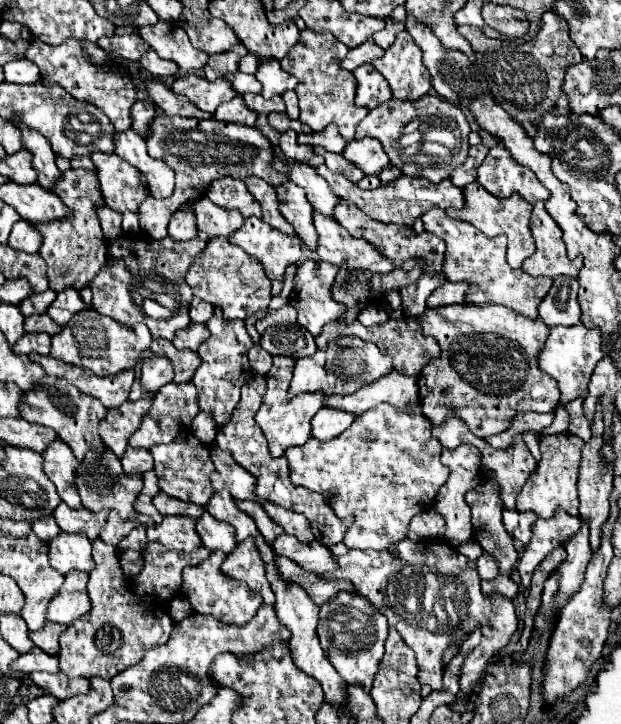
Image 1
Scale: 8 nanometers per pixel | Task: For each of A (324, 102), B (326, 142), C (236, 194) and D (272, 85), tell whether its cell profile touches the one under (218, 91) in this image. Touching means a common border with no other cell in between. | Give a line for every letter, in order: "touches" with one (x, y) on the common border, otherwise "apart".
A: apart
B: apart
C: apart
D: apart

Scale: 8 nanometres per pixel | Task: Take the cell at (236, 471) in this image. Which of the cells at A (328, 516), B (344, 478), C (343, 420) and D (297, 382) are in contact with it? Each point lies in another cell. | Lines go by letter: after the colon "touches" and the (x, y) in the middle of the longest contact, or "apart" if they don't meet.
A: touches (241, 467)
B: apart
C: apart
D: apart

